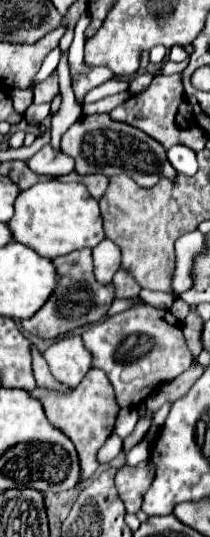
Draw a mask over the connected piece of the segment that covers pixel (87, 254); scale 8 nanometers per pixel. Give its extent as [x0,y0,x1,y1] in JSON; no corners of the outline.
[21,249,115,339]

